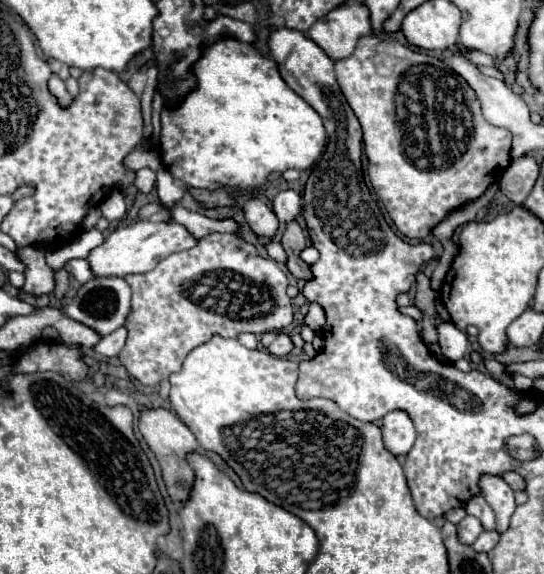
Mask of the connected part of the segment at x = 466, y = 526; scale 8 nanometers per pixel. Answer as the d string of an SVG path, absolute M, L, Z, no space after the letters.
M465 516L465 518L457 524L459 540L465 542L465 544L473 544L481 532L483 532L483 526L481 526L481 522L479 522L475 516Z

